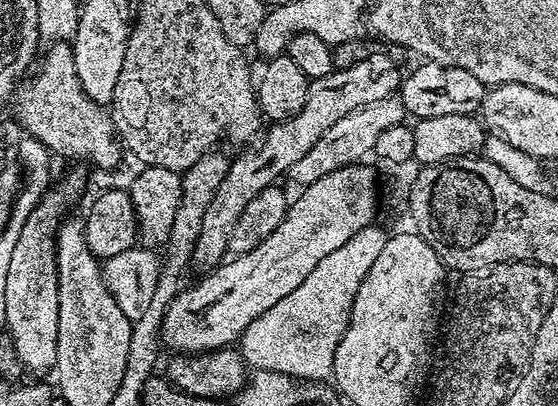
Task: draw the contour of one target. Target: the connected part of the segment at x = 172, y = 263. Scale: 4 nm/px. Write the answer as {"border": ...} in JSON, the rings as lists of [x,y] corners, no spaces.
{"border":[[[211,151],[199,158],[187,171],[183,172],[181,179],[183,181],[182,201],[180,206],[175,211],[173,228],[170,229],[170,237],[168,238],[167,247],[165,248],[162,264],[160,266],[159,281],[155,285],[154,296],[150,297],[149,308],[142,313],[142,316],[138,317],[132,322],[132,329],[130,335],[130,352],[126,359],[125,372],[122,375],[121,387],[145,387],[148,381],[153,376],[153,371],[156,361],[158,359],[158,351],[162,349],[162,340],[160,338],[160,331],[162,321],[165,317],[165,311],[169,307],[170,301],[177,295],[178,291],[181,290],[182,283],[179,280],[182,277],[184,267],[191,264],[192,249],[196,244],[198,233],[201,232],[202,215],[205,212],[206,206],[210,205],[210,200],[214,197],[214,193],[218,191],[219,185],[222,183],[222,178],[229,171],[229,165],[231,160],[229,156],[225,156],[219,151]]]}

